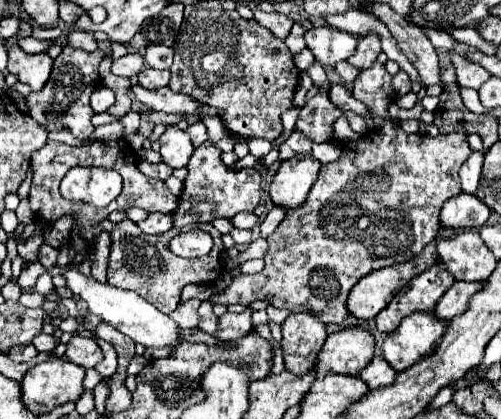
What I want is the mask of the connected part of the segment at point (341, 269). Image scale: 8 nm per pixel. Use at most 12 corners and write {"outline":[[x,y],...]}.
{"outline":[[370,131],[266,239],[264,299],[328,327],[348,291],[436,239],[464,131]]}

